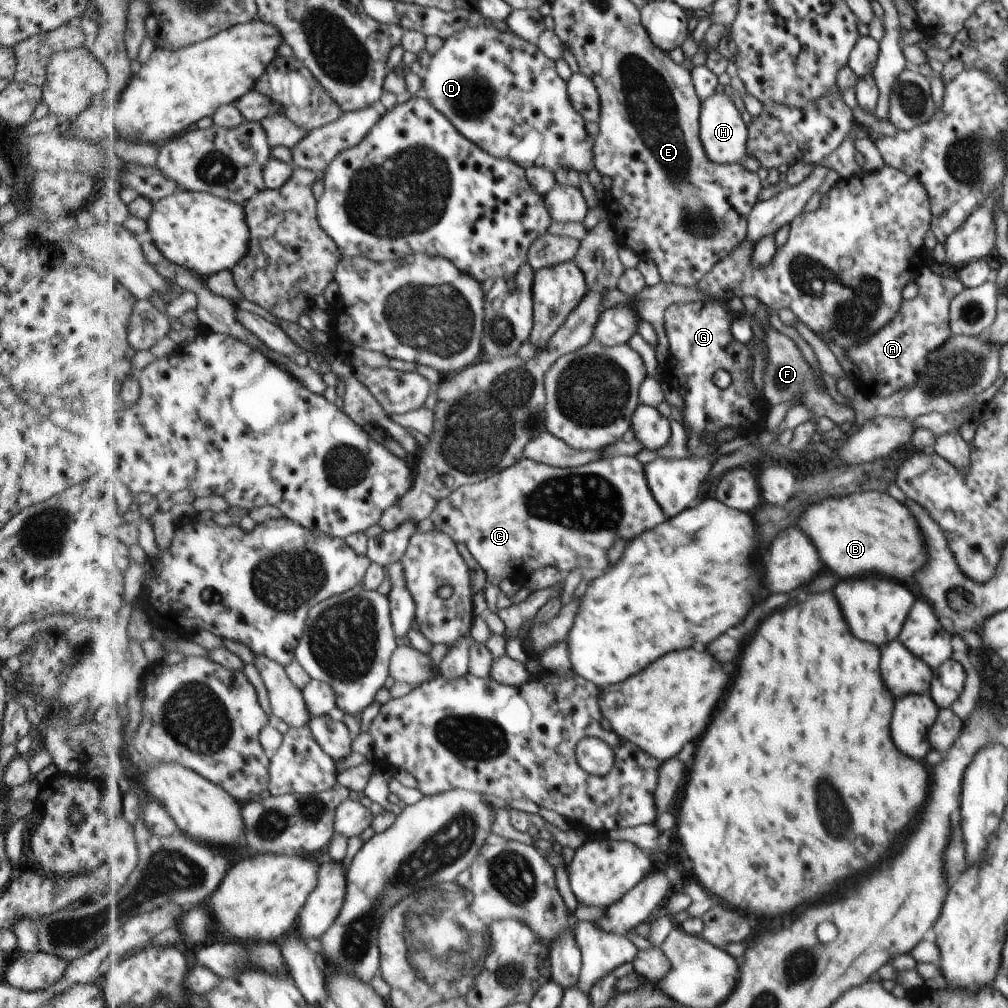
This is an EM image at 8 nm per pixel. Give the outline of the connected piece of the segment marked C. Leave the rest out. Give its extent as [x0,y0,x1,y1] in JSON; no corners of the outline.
[430,456,669,584]

